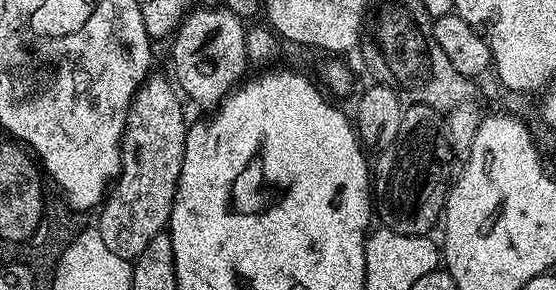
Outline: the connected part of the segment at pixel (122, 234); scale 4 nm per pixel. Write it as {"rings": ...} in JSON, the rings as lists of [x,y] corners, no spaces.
{"rings":[[[146,77],[129,104],[129,113],[125,117],[125,133],[121,136],[121,172],[117,174],[117,180],[113,182],[100,206],[101,218],[95,221],[95,228],[100,231],[103,243],[107,243],[107,247],[111,247],[111,251],[115,251],[115,255],[120,257],[137,258],[155,235],[166,232],[171,207],[175,203],[175,191],[179,175],[183,171],[187,120],[185,121],[185,109],[181,106],[182,98],[174,82],[166,77]]]}

